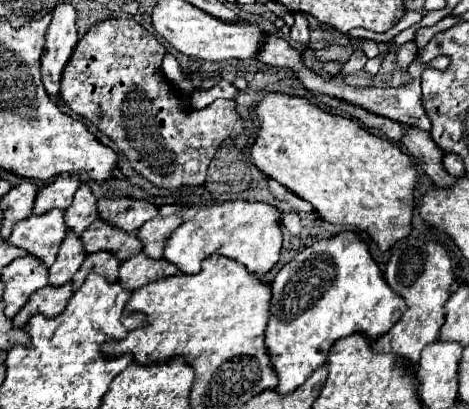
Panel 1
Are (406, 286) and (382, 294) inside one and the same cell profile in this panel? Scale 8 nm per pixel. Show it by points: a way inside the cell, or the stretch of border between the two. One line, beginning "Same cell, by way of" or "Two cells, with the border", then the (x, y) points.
Two cells, with the border (373, 340), (387, 333), (400, 320), (405, 311), (404, 298), (400, 294), (393, 292), (393, 289), (387, 284), (383, 267)

